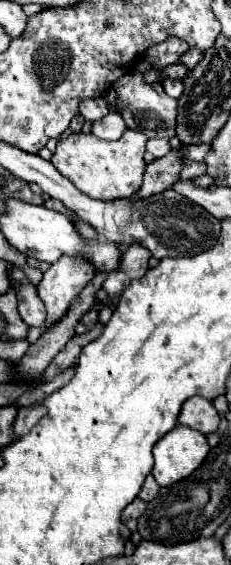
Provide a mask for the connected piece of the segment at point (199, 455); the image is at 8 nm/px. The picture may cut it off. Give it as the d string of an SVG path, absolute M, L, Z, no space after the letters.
M177 424L153 448L153 476L159 486L175 484L189 476L205 460L209 444L203 432Z

